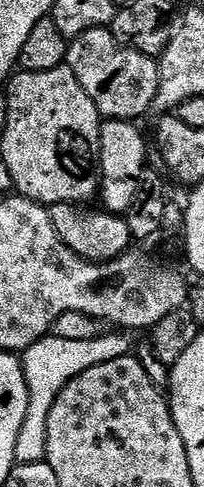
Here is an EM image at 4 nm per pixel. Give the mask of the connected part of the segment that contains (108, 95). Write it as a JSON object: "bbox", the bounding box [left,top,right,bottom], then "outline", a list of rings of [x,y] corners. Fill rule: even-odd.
{"bbox":[66,29,159,120],"outline":[[[111,29],[91,30],[82,36],[71,39],[68,44],[66,64],[74,72],[74,76],[78,76],[78,84],[82,84],[82,88],[86,88],[86,96],[90,96],[90,100],[94,100],[101,119],[140,120],[144,113],[149,113],[152,110],[154,100],[158,96],[159,61],[138,52],[132,46],[122,46],[120,41],[112,34]]]}

